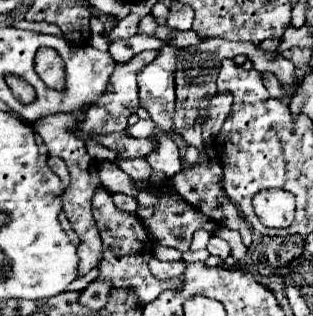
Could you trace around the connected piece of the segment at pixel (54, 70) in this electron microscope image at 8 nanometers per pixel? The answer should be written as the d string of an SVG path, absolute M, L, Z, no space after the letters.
M42 47L36 53L36 73L48 87L62 87L62 59L58 59L58 53L54 49Z

